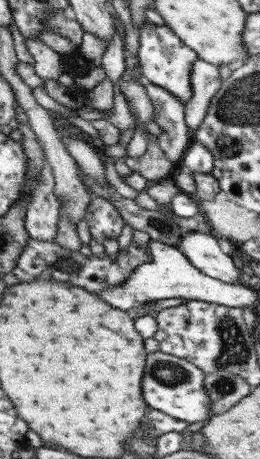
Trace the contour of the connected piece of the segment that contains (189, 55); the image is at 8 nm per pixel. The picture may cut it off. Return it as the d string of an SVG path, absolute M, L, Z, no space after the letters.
M146 22L139 28L139 45L137 58L139 73L146 83L156 85L176 97L178 103L186 103L190 99L190 70L196 54L186 47L174 33L164 25L152 25Z

